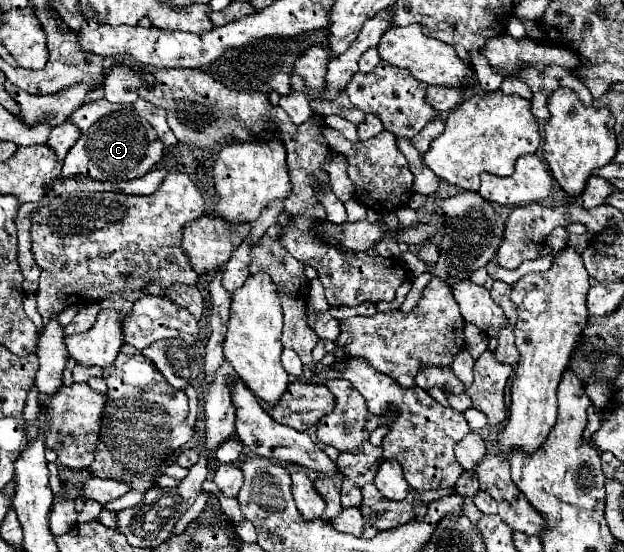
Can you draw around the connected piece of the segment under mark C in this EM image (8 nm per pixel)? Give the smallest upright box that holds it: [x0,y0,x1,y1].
[60,110,162,182]

